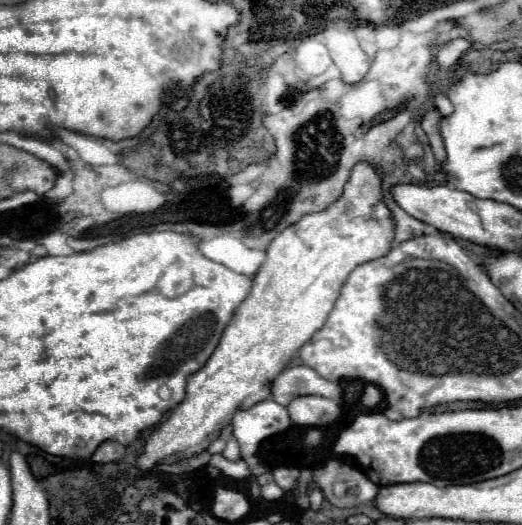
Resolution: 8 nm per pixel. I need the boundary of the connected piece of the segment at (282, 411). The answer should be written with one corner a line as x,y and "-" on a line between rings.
267,399
249,409
239,409
233,415
231,425
233,425
233,437
239,441
241,455
251,467
251,473
261,475
265,471
259,471
261,463
255,459
259,443
275,433
285,431
291,425
291,419
283,405
275,403
273,399

